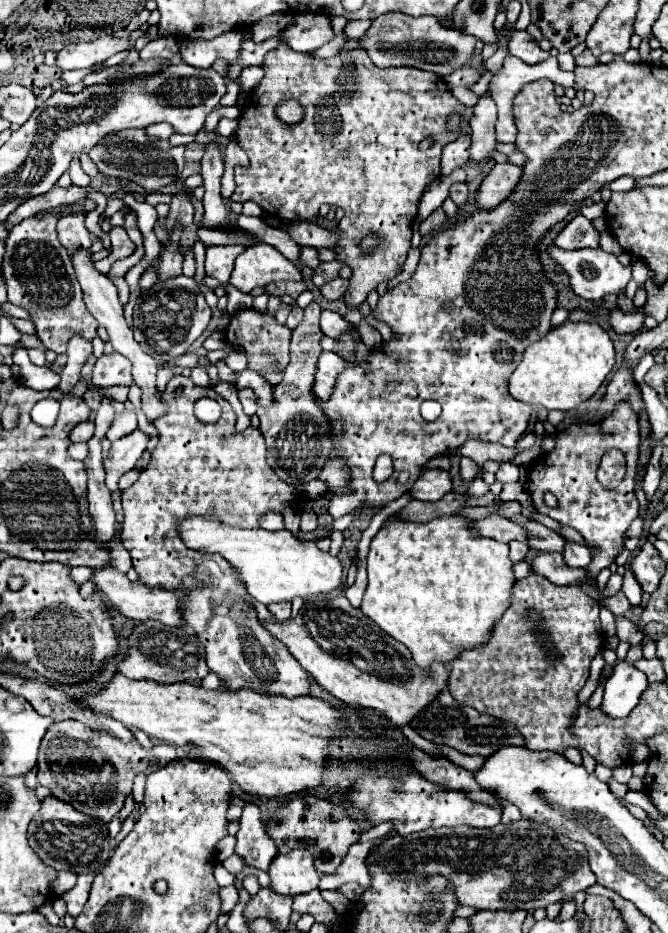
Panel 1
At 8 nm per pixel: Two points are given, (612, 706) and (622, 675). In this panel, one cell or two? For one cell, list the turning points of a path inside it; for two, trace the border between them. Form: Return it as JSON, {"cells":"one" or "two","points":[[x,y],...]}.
{"cells":"one","points":[[613,691]]}

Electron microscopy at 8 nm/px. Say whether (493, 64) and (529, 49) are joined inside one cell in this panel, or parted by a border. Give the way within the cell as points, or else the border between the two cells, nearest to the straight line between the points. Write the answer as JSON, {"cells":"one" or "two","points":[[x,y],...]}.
{"cells":"two","points":[[509,55],[508,48],[510,41],[510,32],[513,29]]}

